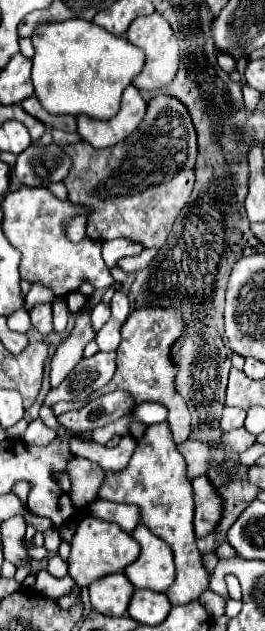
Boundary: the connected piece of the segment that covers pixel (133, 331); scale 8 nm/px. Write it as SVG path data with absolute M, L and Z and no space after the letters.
M142 307L128 315L122 325L122 341L118 345L116 357L116 373L106 385L104 393L126 391L132 395L134 405L142 403L160 403L168 409L168 425L172 429L174 443L184 443L190 435L190 411L184 397L176 391L174 379L178 373L178 365L172 361L170 349L176 339L186 335L186 323L180 309L174 307Z

